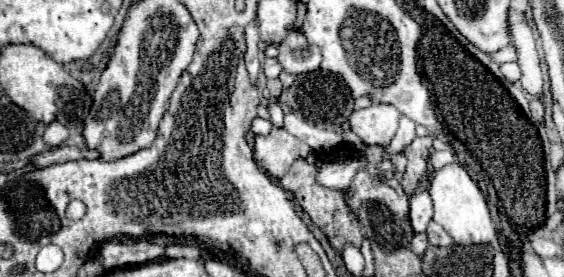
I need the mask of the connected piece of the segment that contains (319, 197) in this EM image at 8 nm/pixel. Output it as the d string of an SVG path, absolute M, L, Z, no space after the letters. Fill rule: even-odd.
M297 159L288 174L284 174L280 178L280 184L284 190L290 190L296 196L296 202L302 206L302 210L310 216L312 224L318 226L322 230L322 234L328 238L330 246L340 252L340 248L344 248L344 244L352 244L356 248L362 246L362 228L360 222L356 220L354 212L348 208L346 204L346 194L342 190L328 190L324 186L316 184L317 167L310 165L305 159Z

